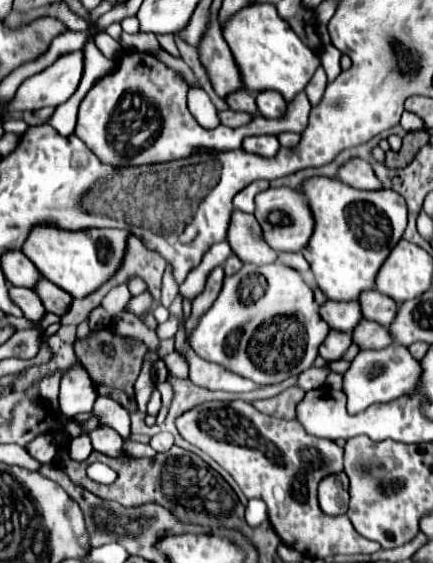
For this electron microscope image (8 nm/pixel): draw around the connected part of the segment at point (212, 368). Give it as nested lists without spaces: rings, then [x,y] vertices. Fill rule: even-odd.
[[[183,326],[175,334],[175,348],[185,354],[187,362],[189,362],[189,378],[199,386],[205,386],[211,390],[227,390],[227,392],[249,392],[249,390],[257,388],[255,382],[245,380],[233,372],[223,370],[221,366],[217,366],[213,362],[199,358],[183,340]]]

